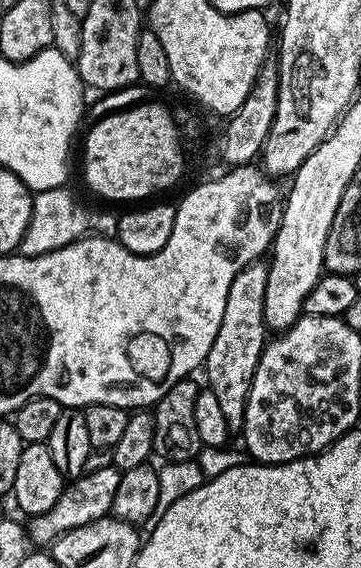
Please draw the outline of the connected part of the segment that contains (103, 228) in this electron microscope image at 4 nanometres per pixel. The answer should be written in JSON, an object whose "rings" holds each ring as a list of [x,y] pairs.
{"rings":[[[67,187],[51,188],[33,195],[30,222],[26,226],[24,237],[20,239],[19,255],[50,254],[50,250],[58,250],[62,246],[73,244],[75,240],[81,240],[89,234],[115,237],[117,222],[115,215],[111,216],[108,212],[99,212],[96,208],[87,208],[86,205],[79,204],[68,191]]]}

